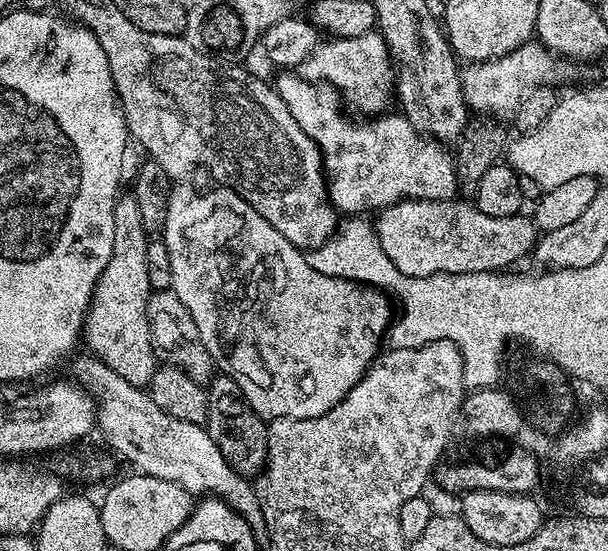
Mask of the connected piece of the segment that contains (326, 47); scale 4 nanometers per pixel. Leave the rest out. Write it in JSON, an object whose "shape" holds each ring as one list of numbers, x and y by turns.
{"shape":[[378,30,354,38,332,38,317,45,306,61,307,77,332,87,356,110,365,115,383,113,394,94,394,62,384,36]]}

